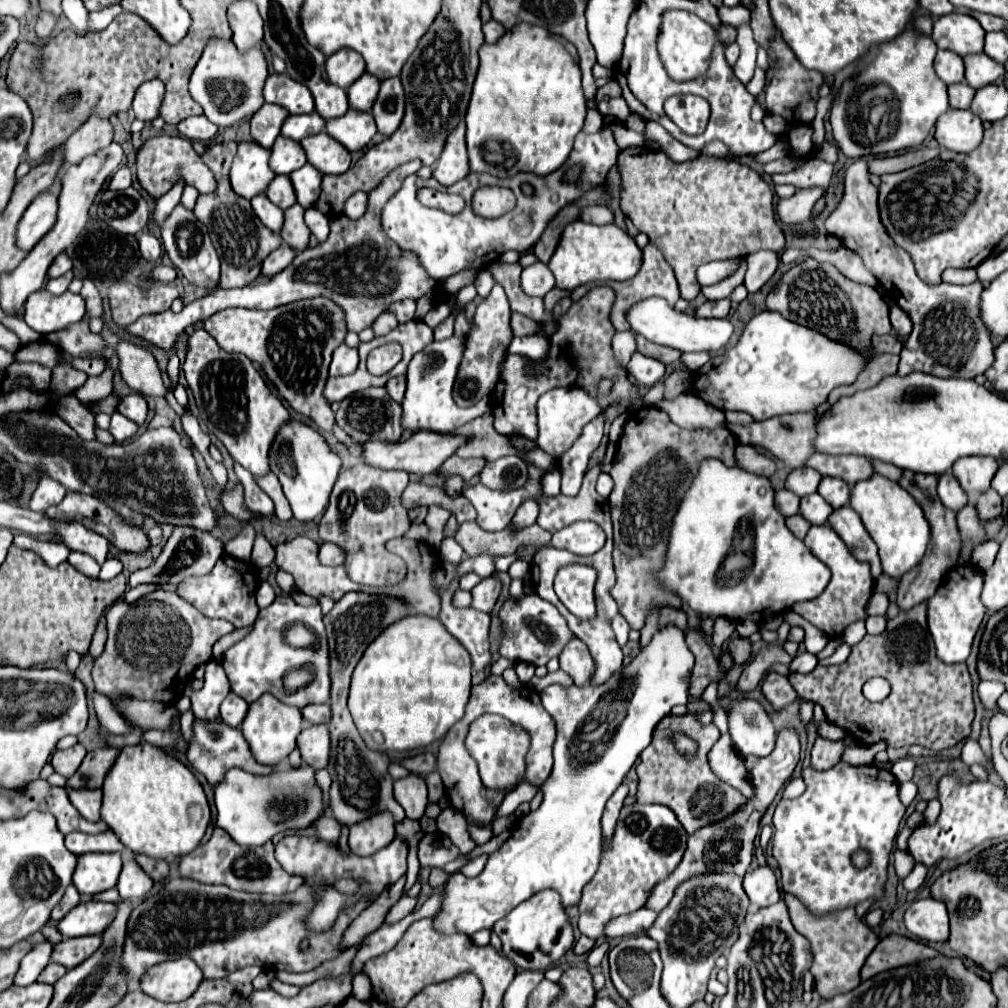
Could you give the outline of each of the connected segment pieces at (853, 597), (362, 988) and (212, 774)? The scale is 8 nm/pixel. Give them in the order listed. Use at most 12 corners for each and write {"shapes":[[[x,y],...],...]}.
{"shapes":[[[828,523],[804,543],[832,579],[822,595],[796,603],[828,637],[868,619],[874,581]],[[364,971],[352,977],[352,997],[370,999],[370,979]],[[194,719],[186,753],[210,785],[232,767],[270,773],[240,729]]]}

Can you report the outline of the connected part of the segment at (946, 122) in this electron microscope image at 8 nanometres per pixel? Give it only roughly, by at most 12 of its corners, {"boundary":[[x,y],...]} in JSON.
{"boundary":[[946,111],[936,121],[936,141],[958,153],[982,143],[980,117]]}

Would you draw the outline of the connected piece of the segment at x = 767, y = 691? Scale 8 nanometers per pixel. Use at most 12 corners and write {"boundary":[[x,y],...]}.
{"boundary":[[768,673],[762,685],[774,709],[782,709],[796,695],[786,677]]}

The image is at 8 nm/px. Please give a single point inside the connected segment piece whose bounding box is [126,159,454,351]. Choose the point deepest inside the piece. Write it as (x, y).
(358, 267)

